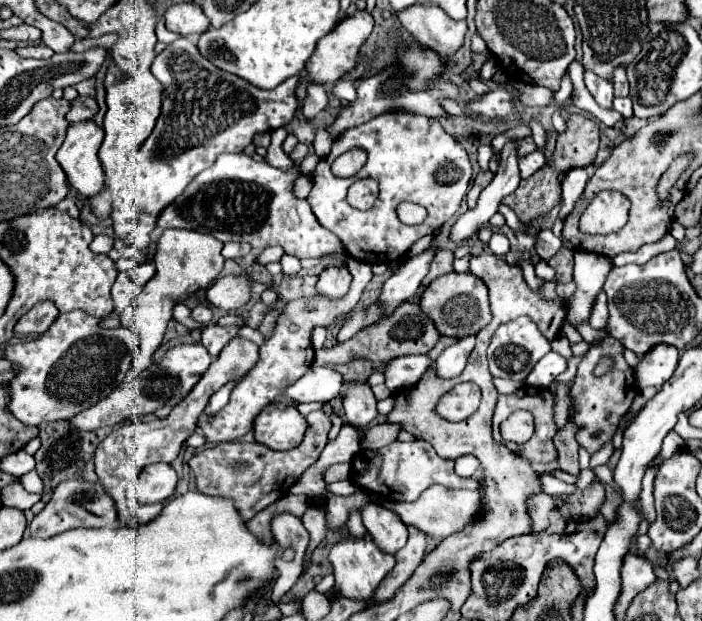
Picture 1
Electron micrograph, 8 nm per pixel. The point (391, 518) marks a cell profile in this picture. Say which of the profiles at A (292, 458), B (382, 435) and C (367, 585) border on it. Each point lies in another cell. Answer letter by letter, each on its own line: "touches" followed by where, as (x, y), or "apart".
A: apart
B: apart
C: touches (377, 545)

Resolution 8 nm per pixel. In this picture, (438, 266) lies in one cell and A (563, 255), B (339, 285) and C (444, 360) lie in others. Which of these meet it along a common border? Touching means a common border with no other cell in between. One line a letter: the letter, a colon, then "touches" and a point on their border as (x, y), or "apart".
A: apart
B: apart
C: apart

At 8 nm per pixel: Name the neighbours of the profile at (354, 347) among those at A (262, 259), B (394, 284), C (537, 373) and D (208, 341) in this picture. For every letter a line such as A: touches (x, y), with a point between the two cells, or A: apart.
A: apart
B: touches (396, 306)
C: apart
D: apart

